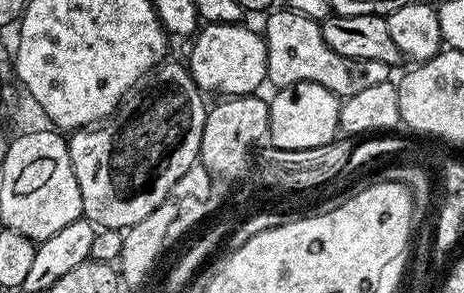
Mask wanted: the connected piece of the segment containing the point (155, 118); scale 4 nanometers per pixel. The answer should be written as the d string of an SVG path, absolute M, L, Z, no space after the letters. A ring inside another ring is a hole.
M163 61L145 76L141 85L135 86L130 94L126 96L118 105L117 112L105 120L101 125L95 125L85 129L79 129L69 136L68 146L70 148L70 160L72 169L76 173L76 185L80 185L80 201L82 202L82 213L85 218L99 228L127 229L136 225L138 221L143 221L144 217L152 213L157 206L166 199L171 198L173 186L187 173L193 163L199 162L199 151L201 149L201 134L204 133L205 117L208 110L208 103L205 103L203 92L194 83L194 78L190 76L189 70L178 63Z

